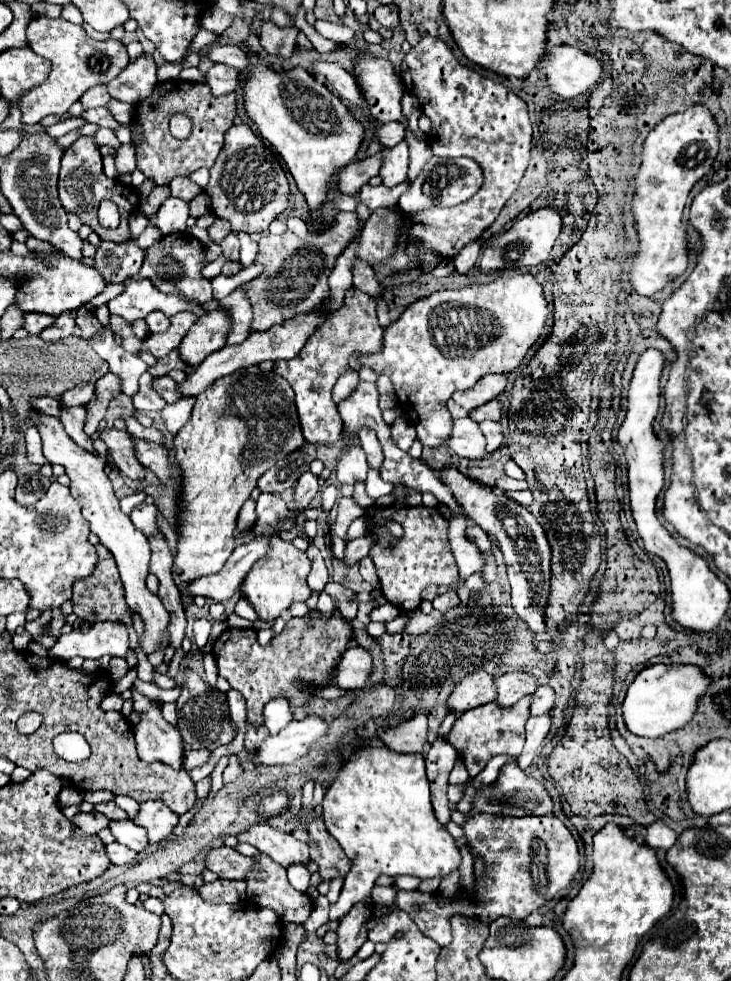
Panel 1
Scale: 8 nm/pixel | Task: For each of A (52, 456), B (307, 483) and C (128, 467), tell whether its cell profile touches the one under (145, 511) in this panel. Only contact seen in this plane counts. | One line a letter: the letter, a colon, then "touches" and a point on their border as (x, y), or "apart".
A: touches (137, 528)
B: apart
C: apart

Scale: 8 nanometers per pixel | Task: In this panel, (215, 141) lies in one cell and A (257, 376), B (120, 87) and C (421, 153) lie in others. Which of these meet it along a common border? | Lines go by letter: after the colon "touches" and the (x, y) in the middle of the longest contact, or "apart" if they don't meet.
A: apart
B: touches (147, 96)
C: apart

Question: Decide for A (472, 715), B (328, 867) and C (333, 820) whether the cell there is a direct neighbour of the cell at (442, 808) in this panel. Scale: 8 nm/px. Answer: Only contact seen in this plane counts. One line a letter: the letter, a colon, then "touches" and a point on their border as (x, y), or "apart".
A: touches (453, 746)
B: apart
C: touches (429, 793)

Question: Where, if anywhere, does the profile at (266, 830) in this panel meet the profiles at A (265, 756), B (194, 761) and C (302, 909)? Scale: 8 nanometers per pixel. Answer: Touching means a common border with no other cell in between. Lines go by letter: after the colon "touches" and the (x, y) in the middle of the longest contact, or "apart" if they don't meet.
A: apart
B: apart
C: touches (273, 860)

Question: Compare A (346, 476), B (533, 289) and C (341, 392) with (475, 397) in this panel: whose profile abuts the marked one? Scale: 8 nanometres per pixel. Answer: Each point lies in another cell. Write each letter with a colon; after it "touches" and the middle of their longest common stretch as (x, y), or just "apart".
A: apart
B: touches (477, 382)
C: apart

